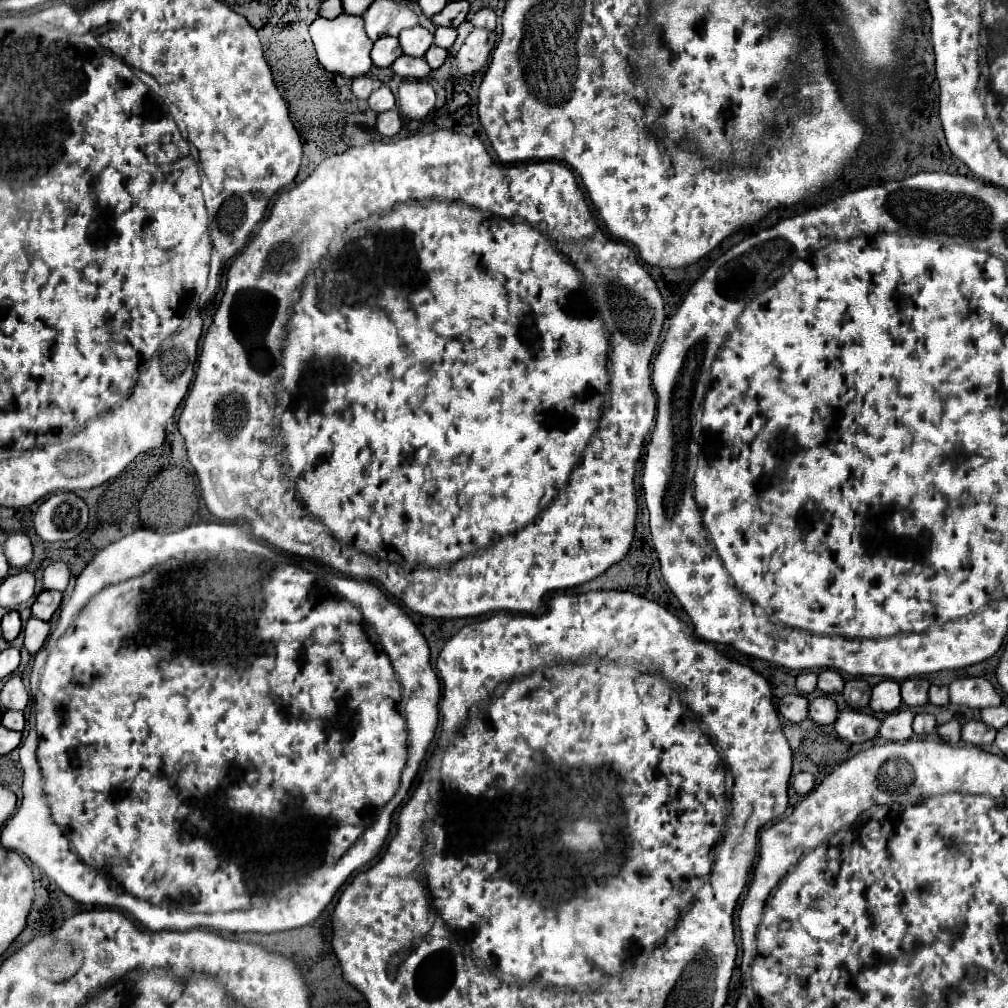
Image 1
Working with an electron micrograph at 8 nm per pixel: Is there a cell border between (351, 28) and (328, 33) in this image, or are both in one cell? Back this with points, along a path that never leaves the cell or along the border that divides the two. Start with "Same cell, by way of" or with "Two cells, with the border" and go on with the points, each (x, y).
Same cell, by way of (340, 33)

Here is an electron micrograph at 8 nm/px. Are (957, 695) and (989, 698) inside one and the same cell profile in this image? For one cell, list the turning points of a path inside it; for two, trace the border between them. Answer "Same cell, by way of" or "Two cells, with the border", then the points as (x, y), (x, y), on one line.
Same cell, by way of (973, 698)

